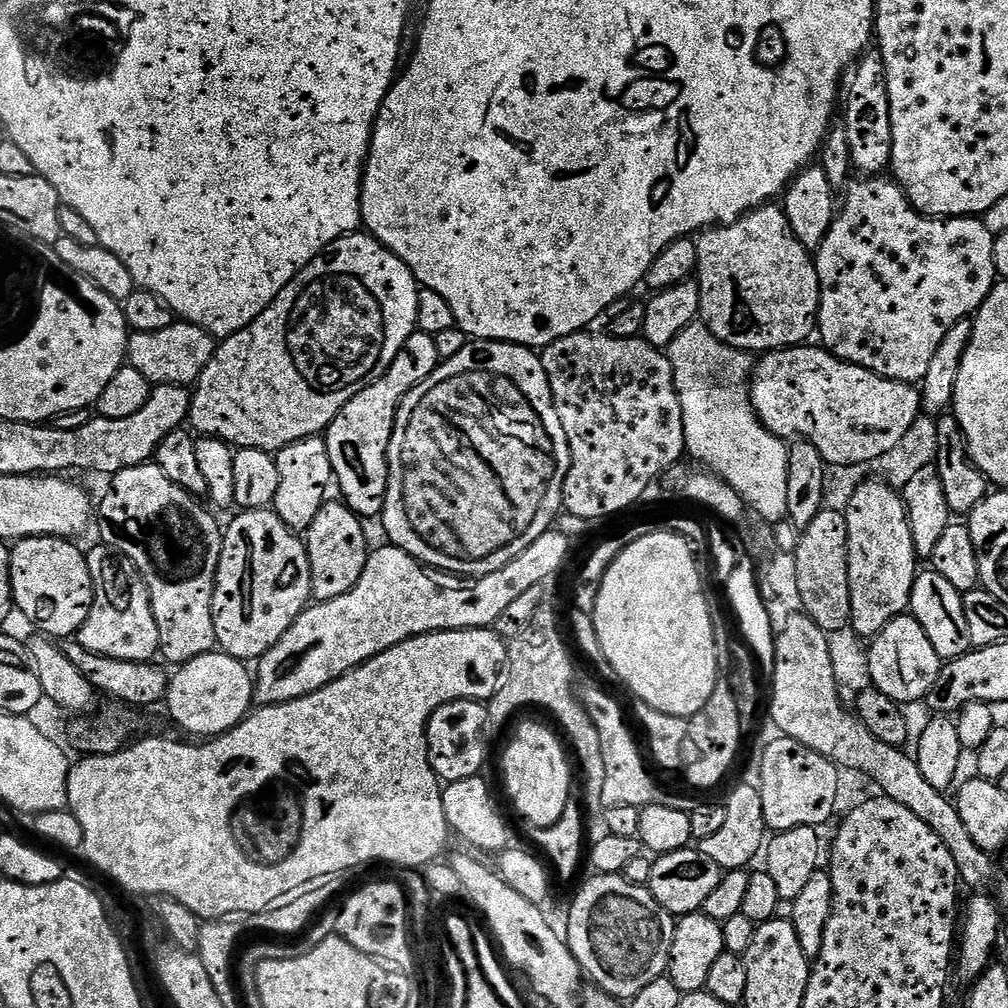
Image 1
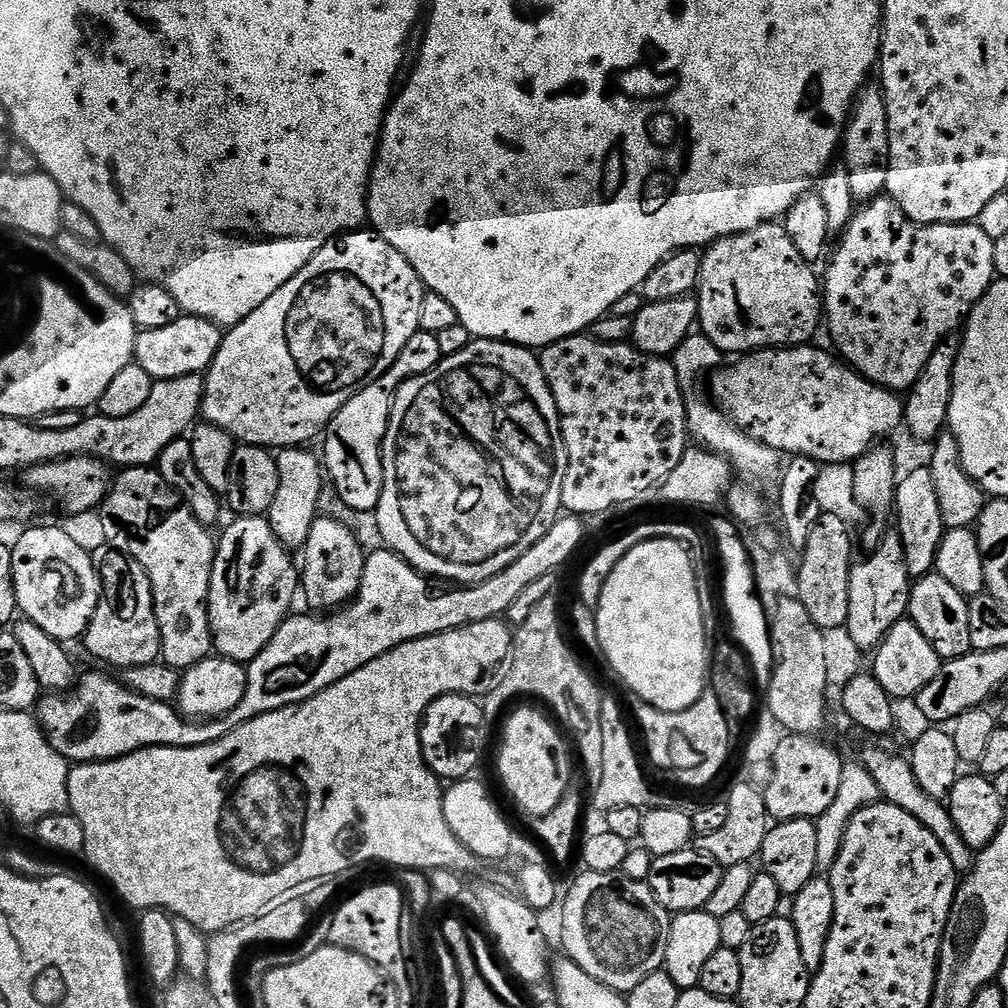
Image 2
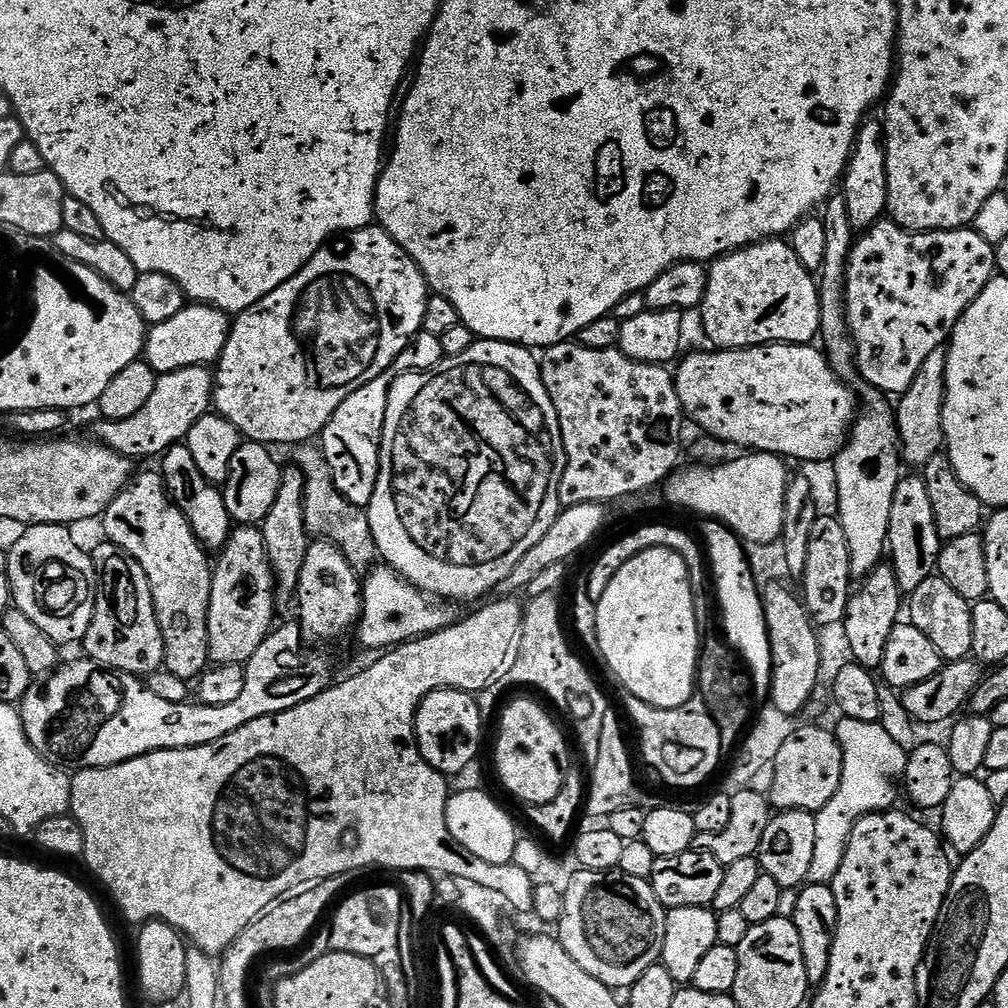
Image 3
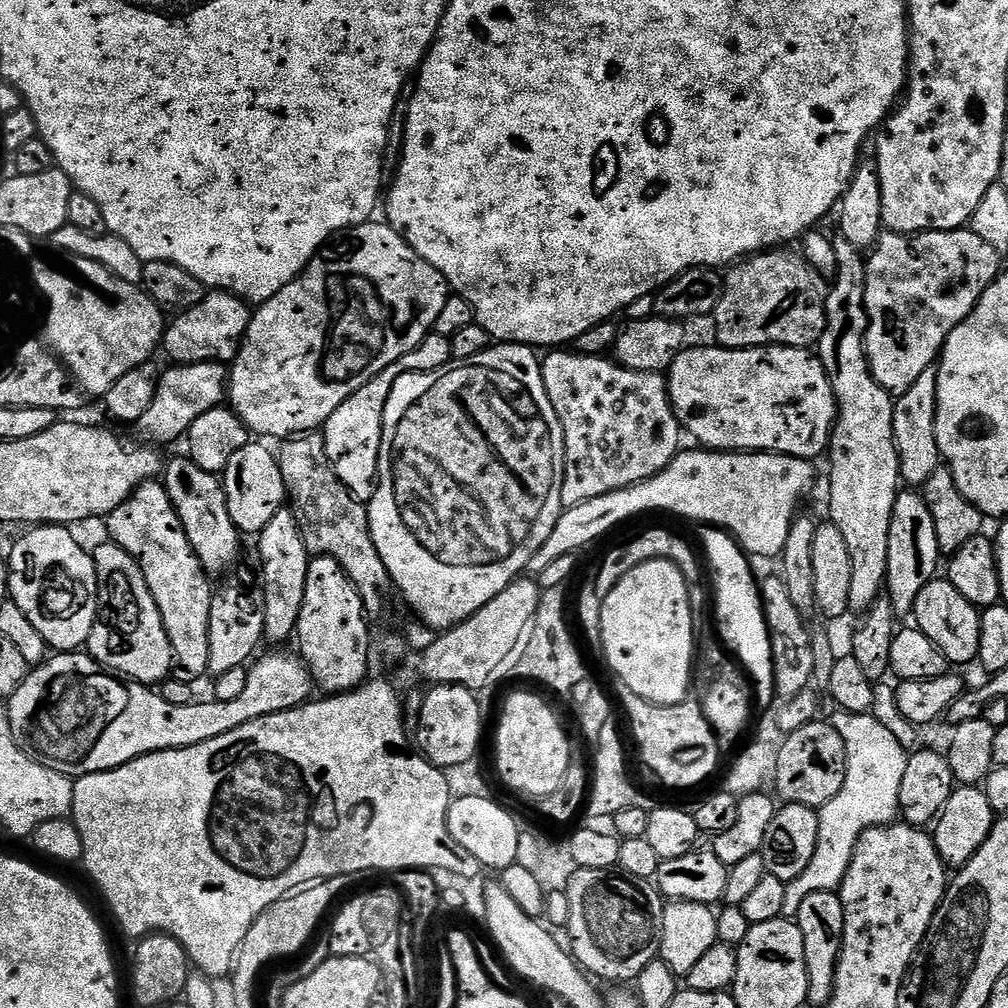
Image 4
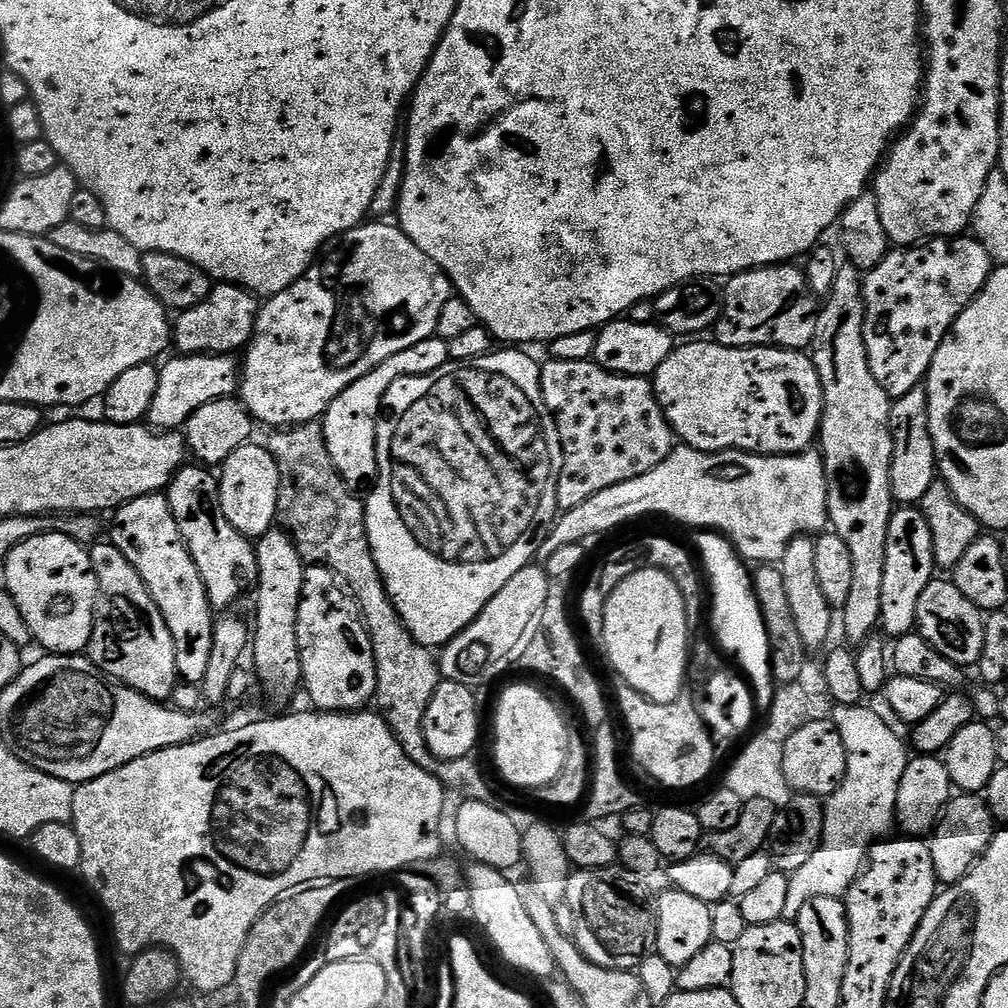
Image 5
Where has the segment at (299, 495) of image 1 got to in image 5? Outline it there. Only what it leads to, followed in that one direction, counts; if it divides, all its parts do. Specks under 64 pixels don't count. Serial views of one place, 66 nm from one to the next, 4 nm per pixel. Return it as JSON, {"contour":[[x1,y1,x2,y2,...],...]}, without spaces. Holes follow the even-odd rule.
{"contour":[[273,530,267,532,266,535,259,537,254,544,256,550,256,565,258,566,258,574,256,575,256,585,254,593,256,592,256,624,254,620,254,627,250,632,250,656,256,659,256,668,254,667,255,675,264,683,264,688,276,700,288,700,295,694,296,688,301,687,302,684,302,669,300,666,300,647,298,646,298,606,302,602,302,586,304,585,304,569,306,567,304,559,298,554,296,543,291,536,283,530]]}

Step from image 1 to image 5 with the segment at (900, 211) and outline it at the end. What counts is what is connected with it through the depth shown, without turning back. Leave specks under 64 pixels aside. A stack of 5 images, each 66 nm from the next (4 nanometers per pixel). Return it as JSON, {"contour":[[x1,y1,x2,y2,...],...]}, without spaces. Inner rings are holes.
{"contour":[[961,234,951,238,932,238,915,246,897,247,863,277,866,354,870,370,874,378,878,378,878,386,882,386,890,398,910,394,910,390,921,387,938,346,947,338,962,310,966,310,966,306,970,306,970,302,984,289,993,271,990,254,986,254,976,239]]}

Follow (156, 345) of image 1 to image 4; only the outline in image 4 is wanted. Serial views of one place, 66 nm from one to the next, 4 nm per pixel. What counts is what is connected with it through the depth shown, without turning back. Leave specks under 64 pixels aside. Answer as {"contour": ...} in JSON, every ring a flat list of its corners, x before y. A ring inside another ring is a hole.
{"contour":[[212,290,205,295,198,306,181,311,176,321,169,323,164,330,162,352,172,359,173,365,201,364,202,362,231,362,236,359,236,353,240,351,240,344,244,341,246,330,252,321,253,309,240,297,230,292]]}

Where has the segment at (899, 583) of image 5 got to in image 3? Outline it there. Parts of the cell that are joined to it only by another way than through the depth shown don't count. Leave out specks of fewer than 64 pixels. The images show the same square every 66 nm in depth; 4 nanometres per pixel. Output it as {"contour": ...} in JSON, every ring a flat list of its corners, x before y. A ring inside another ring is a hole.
{"contour":[[920,474,905,475,894,490,894,506,890,506,887,547,891,563,900,578,900,588,905,594,918,590,922,582,937,575,936,563,940,557,941,547,938,526,934,526,934,506,930,506,930,493,926,490,924,477]]}

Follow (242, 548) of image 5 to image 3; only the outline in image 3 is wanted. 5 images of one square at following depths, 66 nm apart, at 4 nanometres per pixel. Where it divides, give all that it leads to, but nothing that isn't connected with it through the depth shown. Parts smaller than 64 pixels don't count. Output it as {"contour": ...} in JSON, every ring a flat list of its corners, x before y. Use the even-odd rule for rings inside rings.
{"contour":[[181,442,169,448,162,457,162,463,164,463,164,468,162,467,164,487,168,489,168,495,182,510,182,514,186,514,200,543,208,550,223,549,234,527,234,521,228,517,223,491,217,485,211,484,202,474,202,470,198,470,194,454,190,454,187,443]]}

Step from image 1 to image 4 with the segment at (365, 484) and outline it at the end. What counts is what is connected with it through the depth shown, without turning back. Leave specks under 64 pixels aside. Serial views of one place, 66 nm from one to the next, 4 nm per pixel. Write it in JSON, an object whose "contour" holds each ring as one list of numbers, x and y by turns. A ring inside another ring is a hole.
{"contour":[[430,334,410,354,398,358,382,374,378,374,362,390,350,394,334,414,324,423,322,435,328,461,332,463,334,474,355,500,367,502,376,492,376,482,380,474,380,447,382,446,382,426,384,407,390,398,390,390,398,378,407,372,429,372,445,368,452,360,452,341,447,336]]}

